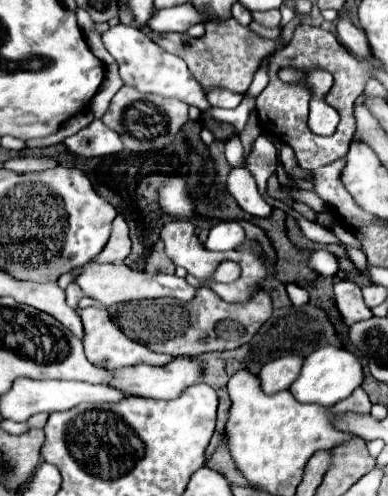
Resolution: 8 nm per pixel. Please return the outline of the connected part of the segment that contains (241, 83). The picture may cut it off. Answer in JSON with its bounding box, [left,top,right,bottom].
[145,16,299,94]

